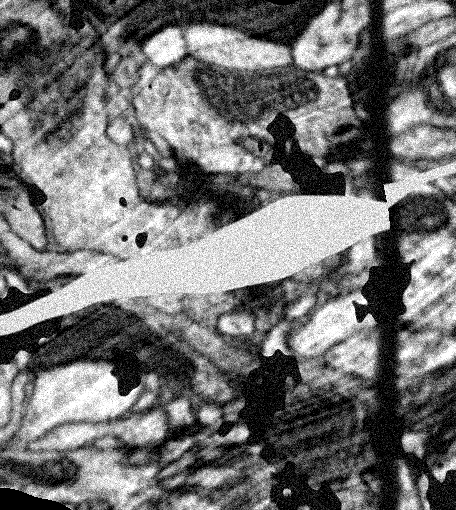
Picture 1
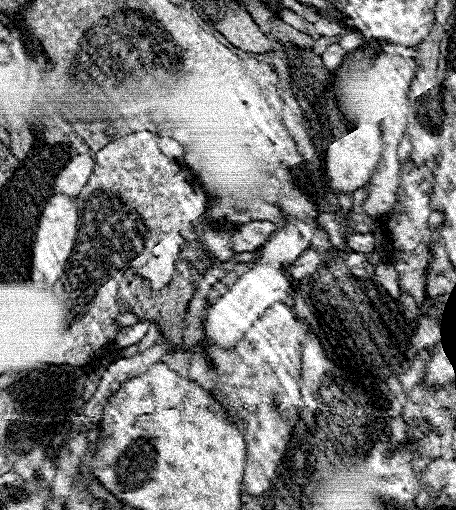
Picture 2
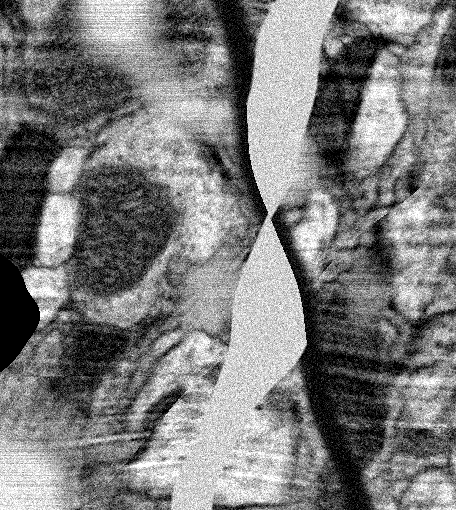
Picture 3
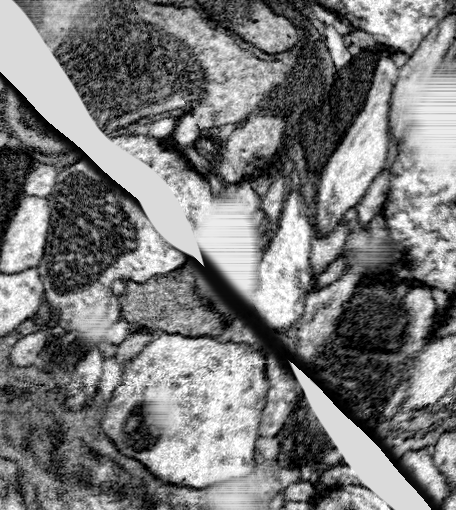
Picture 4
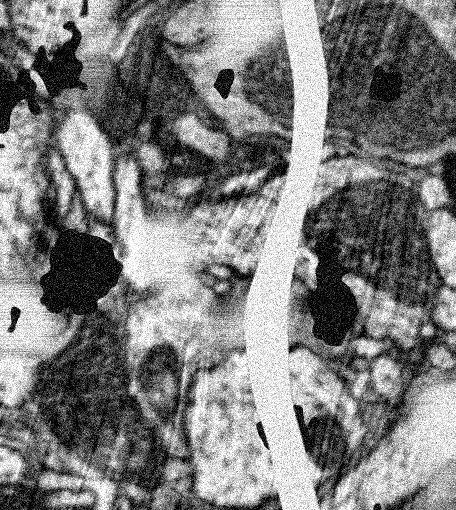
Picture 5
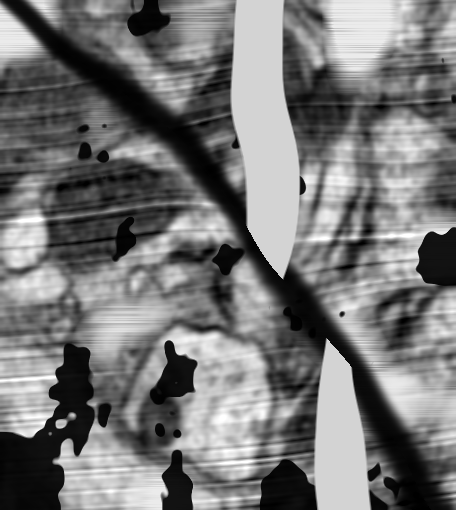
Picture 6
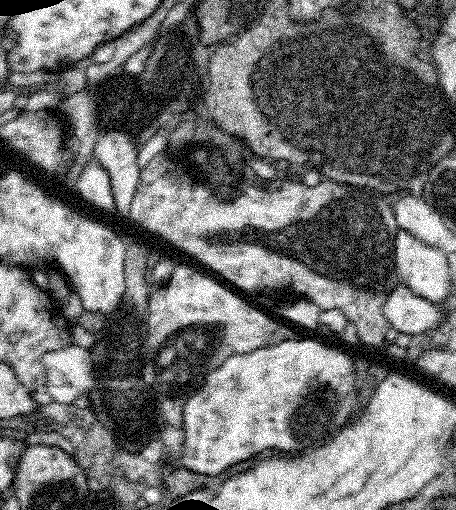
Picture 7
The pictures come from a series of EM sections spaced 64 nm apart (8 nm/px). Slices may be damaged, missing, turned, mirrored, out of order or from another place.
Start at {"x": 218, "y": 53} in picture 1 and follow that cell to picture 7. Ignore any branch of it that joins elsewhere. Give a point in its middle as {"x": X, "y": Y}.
{"x": 426, "y": 272}

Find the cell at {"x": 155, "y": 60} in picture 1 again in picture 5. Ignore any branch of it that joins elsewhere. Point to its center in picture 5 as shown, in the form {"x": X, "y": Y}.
{"x": 433, "y": 191}

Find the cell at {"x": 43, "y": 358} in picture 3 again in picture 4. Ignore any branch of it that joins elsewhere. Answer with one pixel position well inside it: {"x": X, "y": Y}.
{"x": 23, "y": 355}

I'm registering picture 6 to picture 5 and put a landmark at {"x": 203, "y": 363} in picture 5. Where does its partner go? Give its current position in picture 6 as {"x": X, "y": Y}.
{"x": 255, "y": 338}

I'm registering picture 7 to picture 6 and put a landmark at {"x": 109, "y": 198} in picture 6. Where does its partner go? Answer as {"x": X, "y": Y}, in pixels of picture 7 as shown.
{"x": 345, "y": 234}

